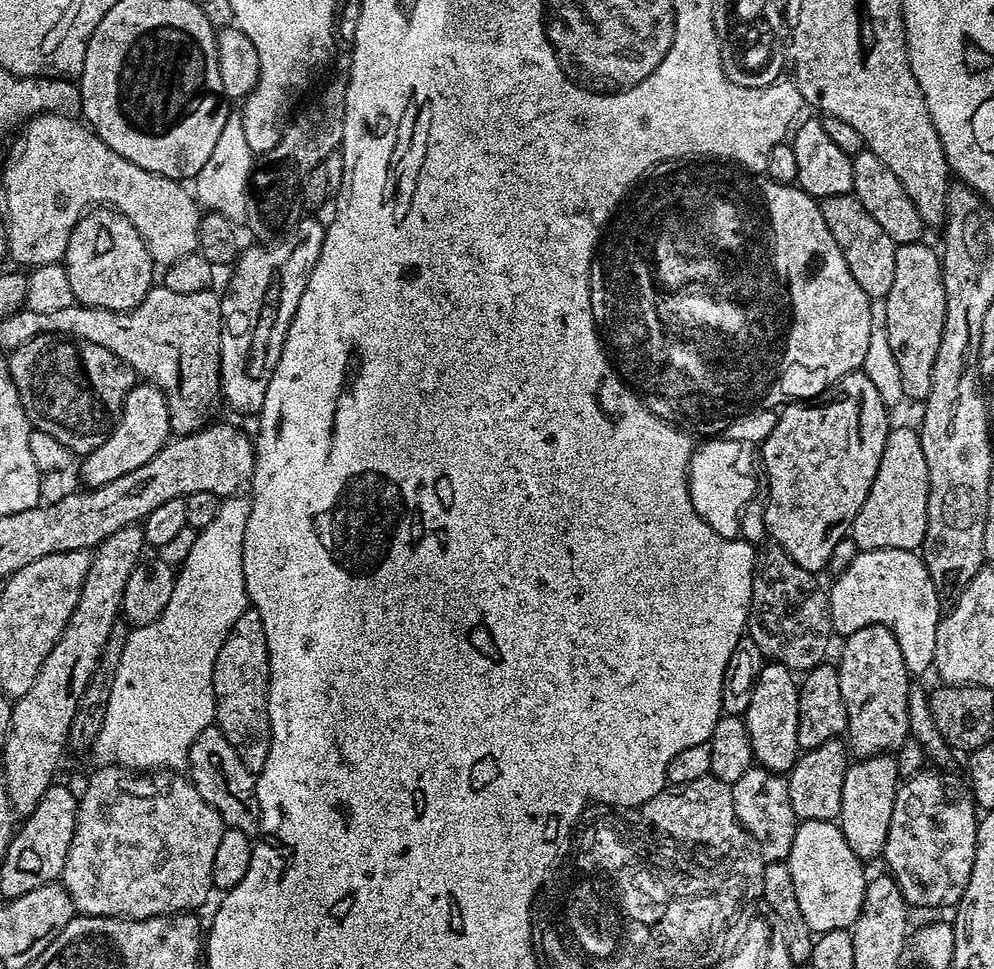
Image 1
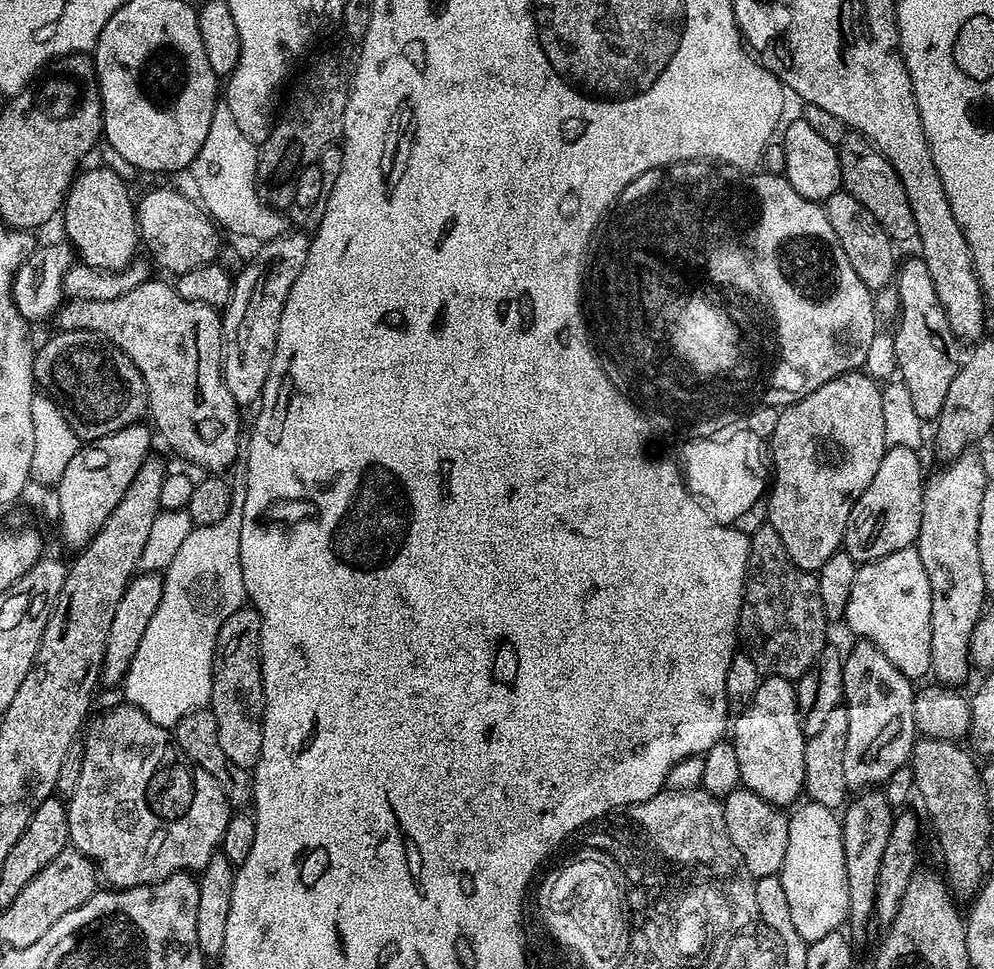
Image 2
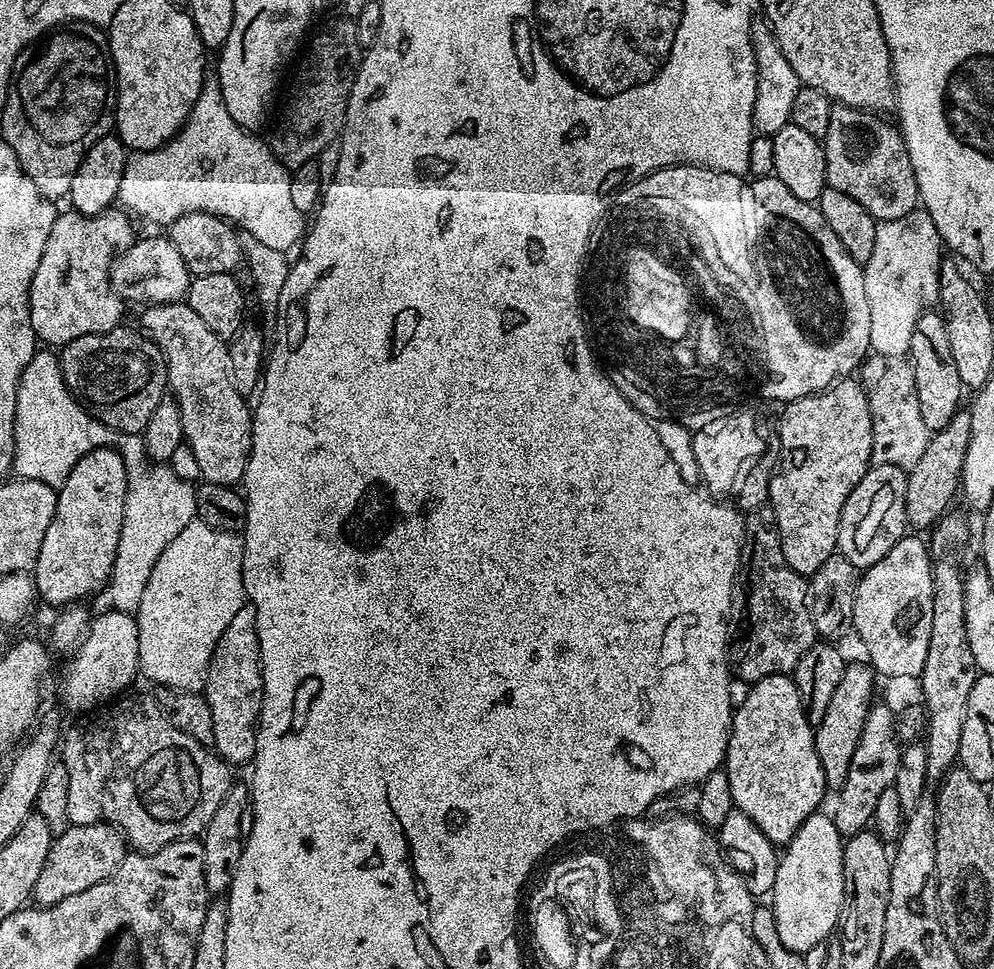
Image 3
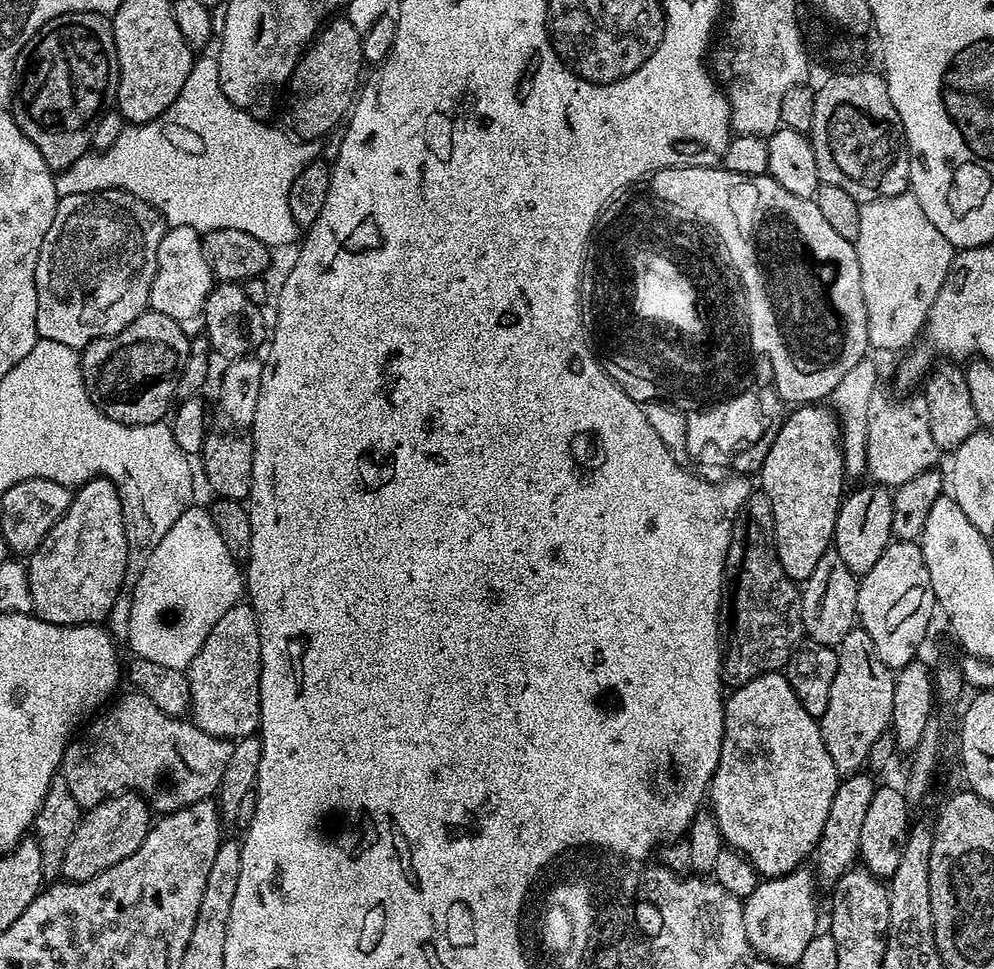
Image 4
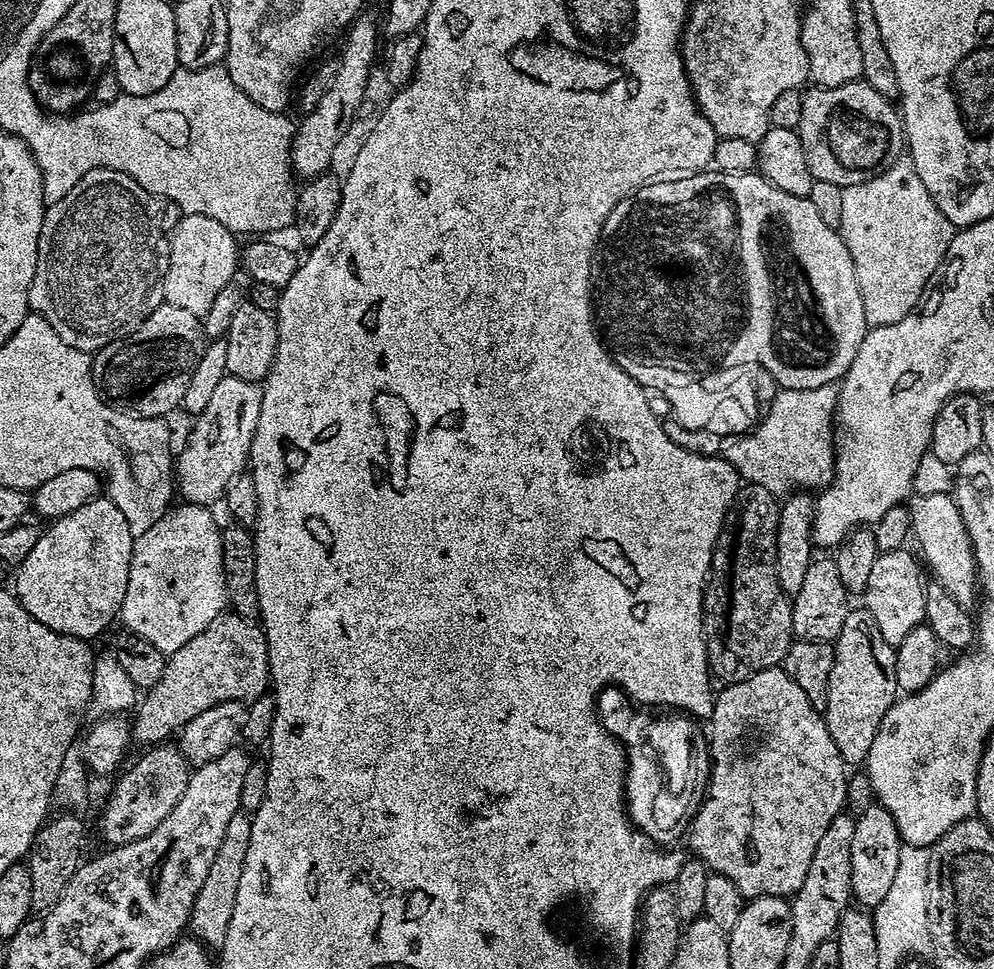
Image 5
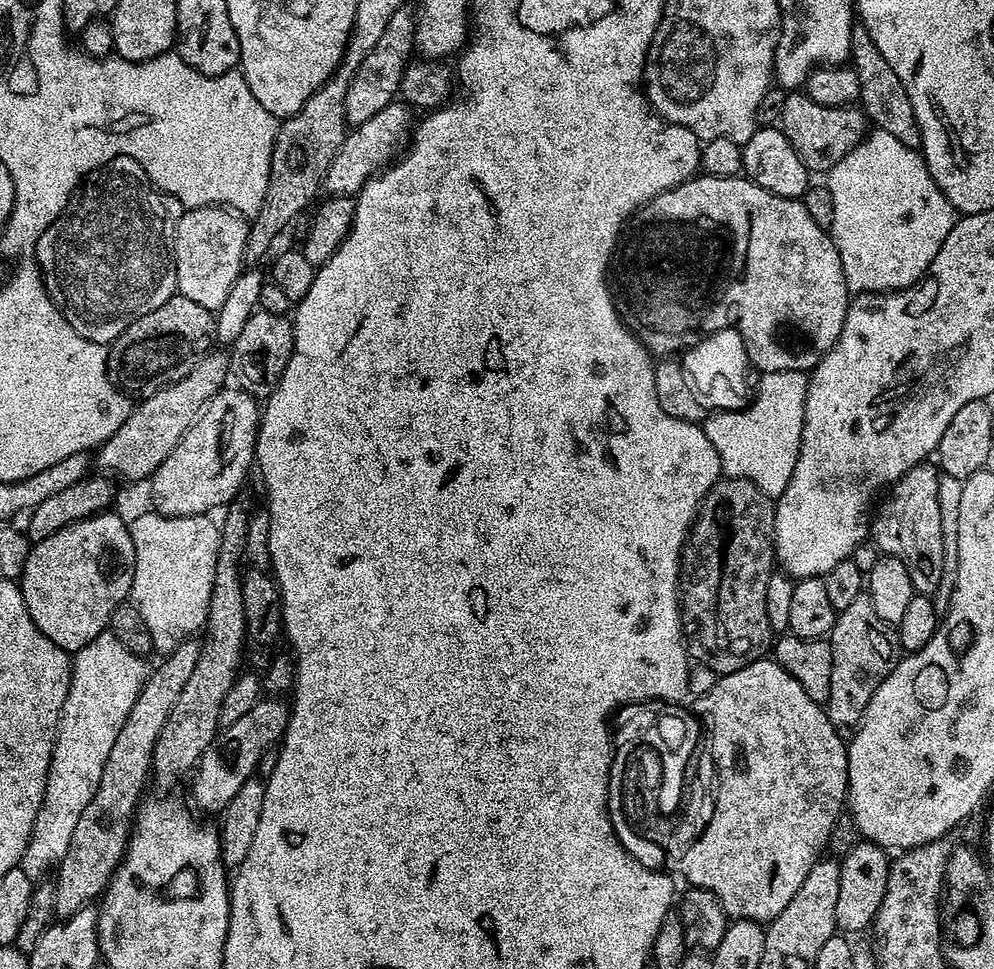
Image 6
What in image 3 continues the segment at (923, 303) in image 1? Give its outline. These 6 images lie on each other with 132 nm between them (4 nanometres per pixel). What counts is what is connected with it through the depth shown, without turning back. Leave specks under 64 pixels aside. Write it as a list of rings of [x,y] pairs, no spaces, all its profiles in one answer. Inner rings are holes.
[[[929,310],[922,314],[922,318],[918,318],[914,326],[914,338],[910,338],[908,356],[918,390],[919,413],[926,422],[926,430],[934,433],[950,426],[956,413],[961,411],[960,399],[966,395],[966,389],[954,367],[954,358],[950,354],[950,334],[946,334],[946,322],[939,311]]]

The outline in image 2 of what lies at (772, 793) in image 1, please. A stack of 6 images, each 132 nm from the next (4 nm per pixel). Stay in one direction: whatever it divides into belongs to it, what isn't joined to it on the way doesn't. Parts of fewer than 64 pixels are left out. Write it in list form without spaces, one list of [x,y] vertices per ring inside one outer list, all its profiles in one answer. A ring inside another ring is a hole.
[[[743,786],[735,788],[729,796],[723,797],[722,803],[726,834],[730,834],[730,842],[734,842],[738,854],[742,854],[745,870],[753,878],[777,875],[786,858],[789,813],[785,809],[777,808],[775,804],[766,802],[766,798],[758,798],[754,790]]]

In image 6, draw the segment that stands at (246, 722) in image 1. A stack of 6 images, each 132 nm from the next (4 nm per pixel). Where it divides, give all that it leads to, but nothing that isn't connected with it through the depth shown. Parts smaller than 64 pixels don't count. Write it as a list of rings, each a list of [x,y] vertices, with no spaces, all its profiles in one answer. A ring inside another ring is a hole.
[[[192,638],[182,641],[173,652],[161,659],[164,661],[157,668],[151,669],[148,680],[142,686],[137,701],[131,707],[107,755],[94,798],[90,799],[90,804],[80,815],[65,857],[60,860],[54,872],[54,906],[57,917],[73,916],[78,910],[99,901],[116,867],[124,858],[124,849],[128,847],[128,837],[134,828],[134,813],[142,800],[140,791],[144,783],[150,780],[152,751],[162,726],[166,726],[170,710],[174,710],[174,702],[178,702],[178,694],[182,694],[182,686],[190,682],[190,674],[194,674],[194,666],[198,662],[200,644],[194,641]]]

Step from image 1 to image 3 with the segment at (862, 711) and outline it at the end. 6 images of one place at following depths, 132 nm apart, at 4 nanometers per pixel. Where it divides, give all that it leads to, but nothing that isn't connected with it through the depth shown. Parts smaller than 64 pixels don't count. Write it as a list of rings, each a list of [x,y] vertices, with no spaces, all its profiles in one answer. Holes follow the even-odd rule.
[[[873,703],[866,722],[862,726],[862,738],[858,738],[858,750],[850,758],[850,774],[838,790],[836,809],[830,812],[832,821],[838,826],[841,837],[847,838],[865,831],[871,825],[874,806],[882,790],[893,787],[898,774],[898,762],[902,751],[901,741],[896,736],[896,715],[886,705]]]

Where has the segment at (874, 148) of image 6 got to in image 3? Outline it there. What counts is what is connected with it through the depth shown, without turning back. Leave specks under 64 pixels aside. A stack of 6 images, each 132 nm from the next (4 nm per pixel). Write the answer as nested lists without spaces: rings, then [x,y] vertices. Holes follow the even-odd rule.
[[[917,210],[906,214],[902,218],[893,220],[882,220],[876,225],[874,234],[874,251],[870,256],[870,262],[863,264],[864,281],[866,282],[866,302],[870,302],[870,349],[875,355],[887,356],[889,358],[904,358],[908,356],[910,350],[910,338],[914,338],[914,326],[918,323],[918,318],[926,311],[935,309],[940,298],[940,262],[942,259],[942,241],[930,214],[923,210]]]

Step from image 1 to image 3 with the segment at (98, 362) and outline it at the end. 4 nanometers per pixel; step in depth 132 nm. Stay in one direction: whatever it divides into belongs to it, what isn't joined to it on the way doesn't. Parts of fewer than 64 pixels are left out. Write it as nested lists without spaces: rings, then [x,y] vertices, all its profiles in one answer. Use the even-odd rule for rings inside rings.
[[[121,326],[108,332],[86,334],[63,345],[58,352],[60,369],[72,395],[109,430],[120,434],[143,433],[150,414],[158,410],[169,391],[164,352],[155,340],[133,328]]]

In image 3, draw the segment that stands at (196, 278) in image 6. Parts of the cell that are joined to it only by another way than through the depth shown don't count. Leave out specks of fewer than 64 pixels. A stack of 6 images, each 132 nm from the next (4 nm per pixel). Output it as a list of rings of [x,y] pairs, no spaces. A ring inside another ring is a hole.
[[[167,235],[152,236],[149,240],[137,239],[130,250],[112,265],[112,291],[120,295],[121,300],[141,300],[141,305],[175,304],[188,295],[190,273],[182,254],[173,246]]]

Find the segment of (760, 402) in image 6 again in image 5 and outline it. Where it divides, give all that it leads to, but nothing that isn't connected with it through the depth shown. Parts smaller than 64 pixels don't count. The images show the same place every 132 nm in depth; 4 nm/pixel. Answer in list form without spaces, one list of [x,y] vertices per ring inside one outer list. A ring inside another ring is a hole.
[[[836,384],[814,386],[814,390],[790,390],[780,388],[773,398],[772,405],[767,405],[757,425],[751,432],[731,437],[723,445],[722,455],[736,468],[741,481],[757,484],[773,492],[777,498],[787,497],[797,490],[819,489],[827,485],[834,475],[836,466],[836,446],[834,443],[834,417],[836,415]]]

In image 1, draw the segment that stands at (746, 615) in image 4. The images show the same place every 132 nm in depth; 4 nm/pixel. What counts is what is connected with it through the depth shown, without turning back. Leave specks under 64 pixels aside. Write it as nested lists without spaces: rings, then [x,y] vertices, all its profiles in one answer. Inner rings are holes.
[[[765,542],[759,545],[752,575],[752,608],[748,611],[746,632],[754,638],[754,642],[758,642],[758,650],[765,661],[786,666],[793,674],[809,672],[811,668],[825,663],[828,639],[834,636],[828,594],[825,585],[820,585],[816,580],[819,579],[813,573],[802,570],[802,566],[798,566],[798,562],[786,554],[781,544]]]

